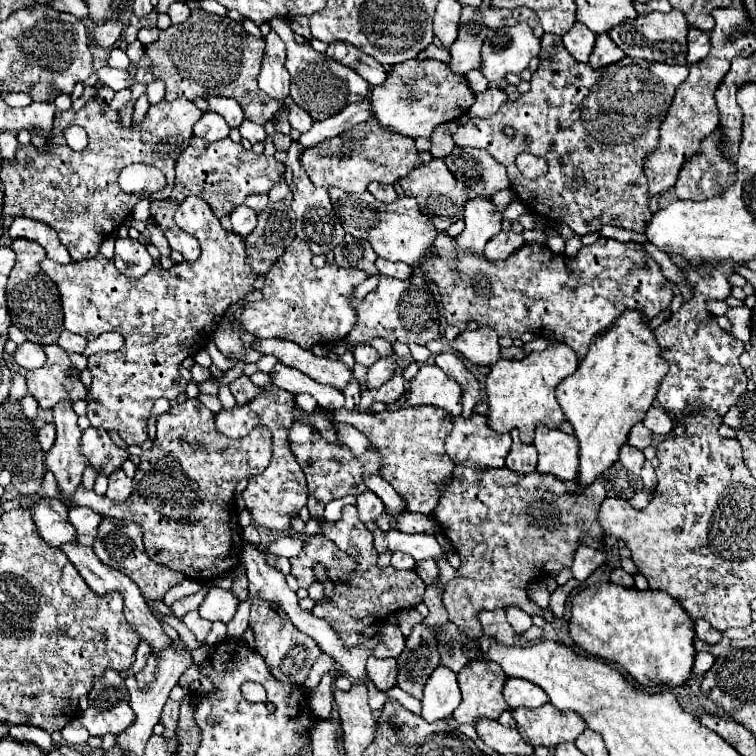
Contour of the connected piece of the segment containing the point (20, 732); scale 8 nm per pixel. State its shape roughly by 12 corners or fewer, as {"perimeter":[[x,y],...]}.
{"perimeter":[[16,725],[10,735],[52,751],[50,735],[34,725]]}

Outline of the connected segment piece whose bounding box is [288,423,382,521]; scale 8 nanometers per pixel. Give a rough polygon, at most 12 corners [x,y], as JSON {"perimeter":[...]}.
{"perimeter":[[294,423],[290,449],[308,481],[308,511],[368,491],[380,453],[362,457],[316,427]]}

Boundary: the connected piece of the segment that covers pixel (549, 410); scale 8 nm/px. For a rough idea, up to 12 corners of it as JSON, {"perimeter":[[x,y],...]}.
{"perimeter":[[550,343],[522,361],[500,359],[486,377],[488,421],[520,431],[558,429],[556,385],[578,357]]}

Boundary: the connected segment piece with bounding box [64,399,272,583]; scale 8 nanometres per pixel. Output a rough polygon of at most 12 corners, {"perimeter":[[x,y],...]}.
{"perimeter":[[198,399],[158,417],[124,503],[68,507],[144,529],[154,561],[200,583],[240,563],[240,479],[272,437],[228,439]]}

